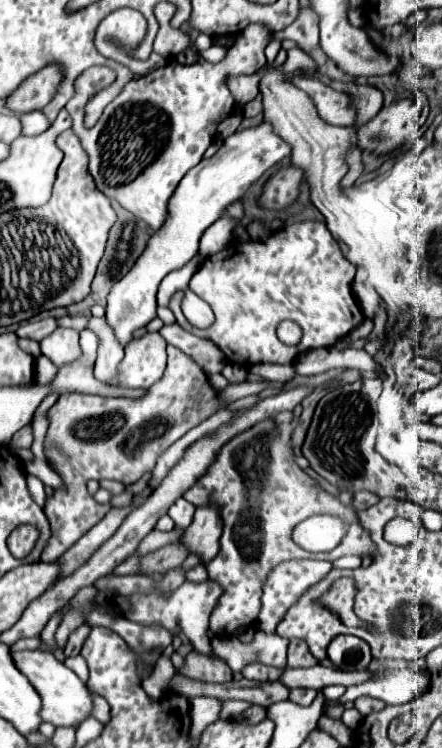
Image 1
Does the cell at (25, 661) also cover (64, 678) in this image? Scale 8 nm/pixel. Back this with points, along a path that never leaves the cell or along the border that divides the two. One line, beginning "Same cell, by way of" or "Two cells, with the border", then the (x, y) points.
Same cell, by way of (45, 671)

